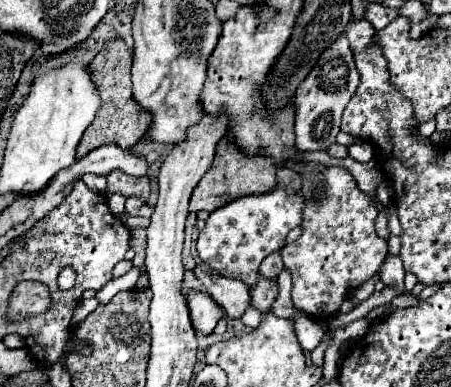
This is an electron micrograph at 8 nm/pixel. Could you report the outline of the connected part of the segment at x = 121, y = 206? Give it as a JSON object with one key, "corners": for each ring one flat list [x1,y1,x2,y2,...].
{"corners":[[111,194,107,196,107,206,115,216,123,216,125,214,125,198,121,194]]}

